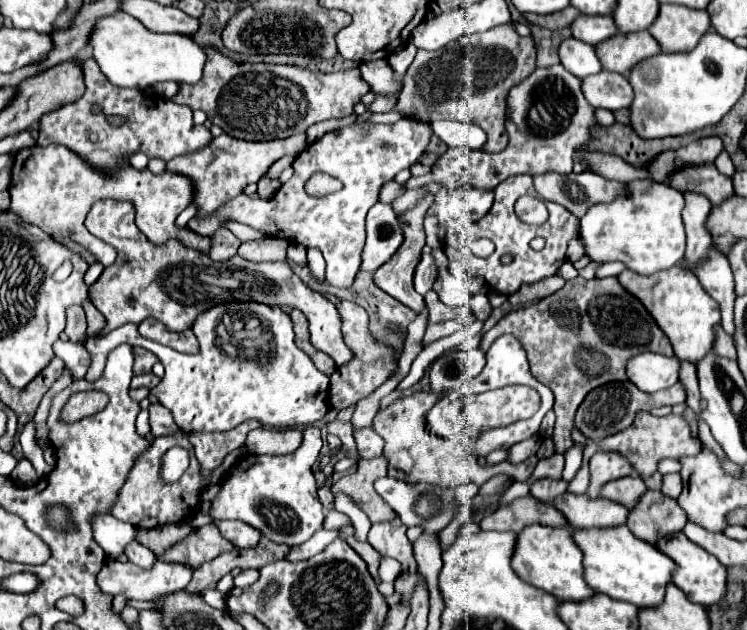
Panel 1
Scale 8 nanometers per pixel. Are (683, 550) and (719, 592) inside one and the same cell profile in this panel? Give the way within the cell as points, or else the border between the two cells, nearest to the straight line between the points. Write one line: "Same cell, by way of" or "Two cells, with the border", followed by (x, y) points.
Same cell, by way of (701, 569)

